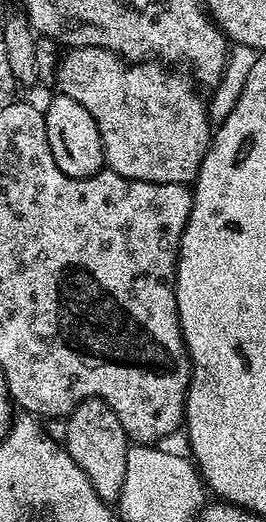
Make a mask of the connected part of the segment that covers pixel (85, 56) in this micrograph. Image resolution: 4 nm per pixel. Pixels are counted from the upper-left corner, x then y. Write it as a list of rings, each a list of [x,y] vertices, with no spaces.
[[[77,46],[69,49],[67,53],[59,59],[59,66],[56,70],[55,77],[55,81],[58,85],[60,84],[60,87],[58,87],[59,93],[70,96],[70,100],[78,100],[78,104],[82,104],[82,108],[86,108],[86,112],[90,112],[90,116],[94,116],[94,124],[98,124],[98,132],[102,136],[104,161],[107,169],[118,172],[118,176],[126,176],[130,180],[142,180],[143,182],[195,183],[196,173],[200,171],[202,160],[206,156],[209,146],[212,145],[214,126],[208,117],[208,102],[206,98],[203,98],[203,96],[199,94],[201,91],[194,85],[193,79],[189,77],[187,73],[184,73],[185,75],[175,74],[172,70],[175,69],[169,68],[167,65],[161,64],[156,60],[126,62],[123,58],[119,58],[114,52],[103,50],[102,48],[94,48],[93,46]]]

